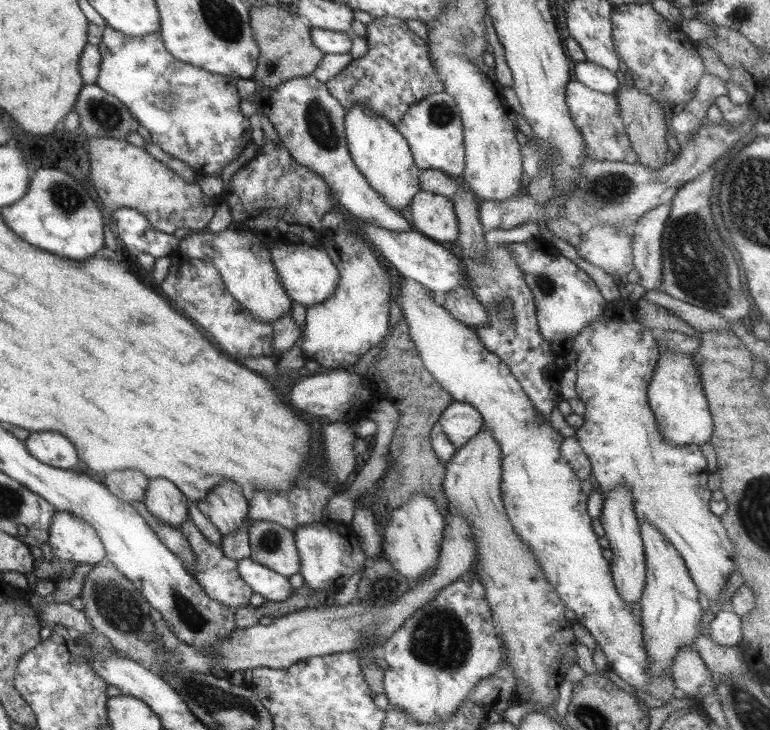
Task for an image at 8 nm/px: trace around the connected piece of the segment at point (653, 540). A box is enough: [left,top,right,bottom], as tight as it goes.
[639,520,704,676]

